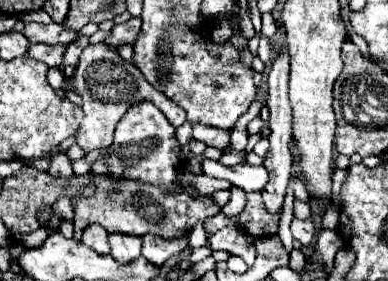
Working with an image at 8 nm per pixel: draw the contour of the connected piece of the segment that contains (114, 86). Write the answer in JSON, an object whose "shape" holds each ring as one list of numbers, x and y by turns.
{"shape":[[103,41,87,45,83,49,69,83,73,91,83,99,83,123,75,139,85,153,109,147,113,141,117,121,127,113,129,107,141,101,151,101,153,105,157,105,163,111,163,115,173,123,173,127,181,127,185,123,185,111,177,107,171,99,167,99,163,93,155,91,155,87,147,83,145,75,135,65,125,61,117,51,111,51,111,47,107,47]]}

